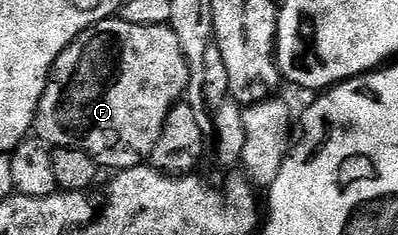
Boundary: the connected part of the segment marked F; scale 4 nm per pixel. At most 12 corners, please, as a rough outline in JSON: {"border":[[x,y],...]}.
{"border":[[106,18],[58,57],[51,147],[143,165],[183,101],[173,25]]}

